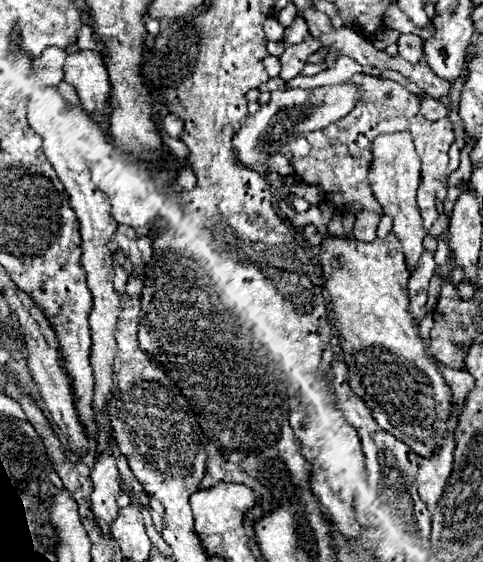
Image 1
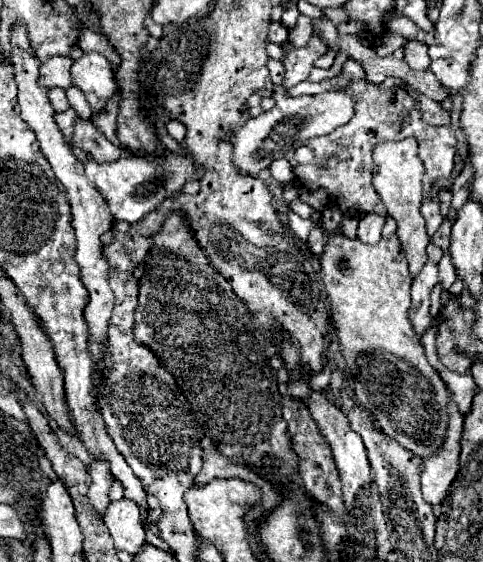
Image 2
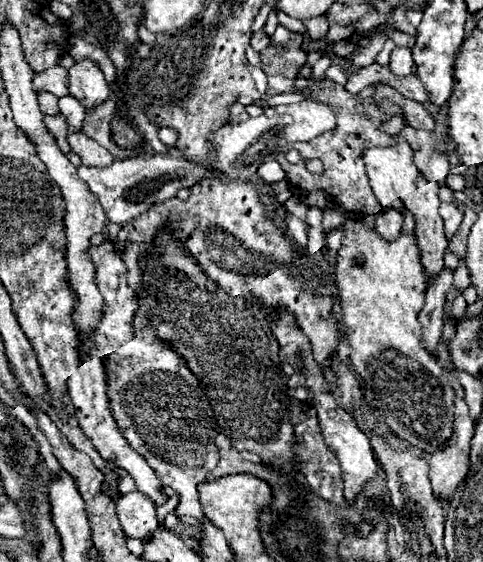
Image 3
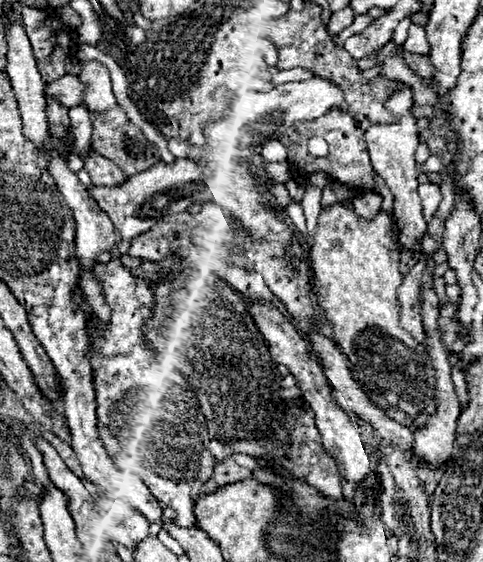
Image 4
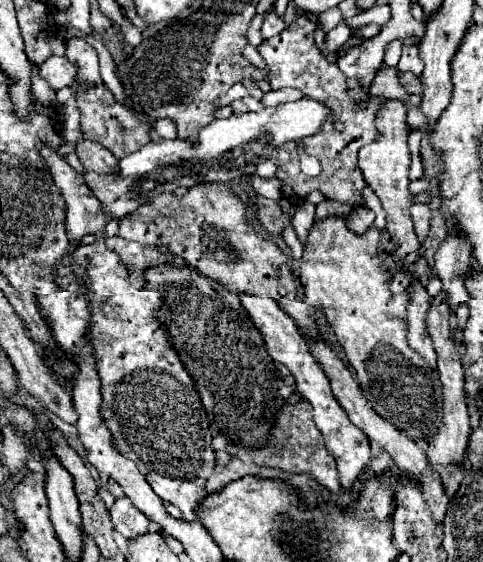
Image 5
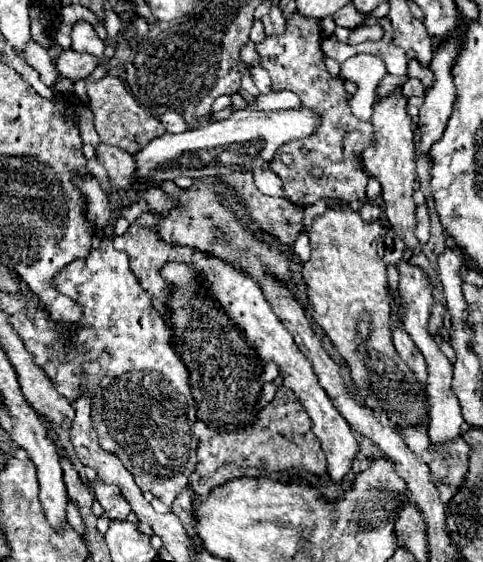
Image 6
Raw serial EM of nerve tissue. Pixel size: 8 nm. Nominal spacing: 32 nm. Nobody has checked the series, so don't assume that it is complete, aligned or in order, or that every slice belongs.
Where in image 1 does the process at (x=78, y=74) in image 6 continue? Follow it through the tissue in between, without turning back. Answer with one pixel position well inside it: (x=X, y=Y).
(x=48, y=69)

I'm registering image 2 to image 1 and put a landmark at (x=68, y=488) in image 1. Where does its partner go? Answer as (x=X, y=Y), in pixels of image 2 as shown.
(x=63, y=482)

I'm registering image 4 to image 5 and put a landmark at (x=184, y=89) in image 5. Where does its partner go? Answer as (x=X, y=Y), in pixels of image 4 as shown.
(x=185, y=86)

